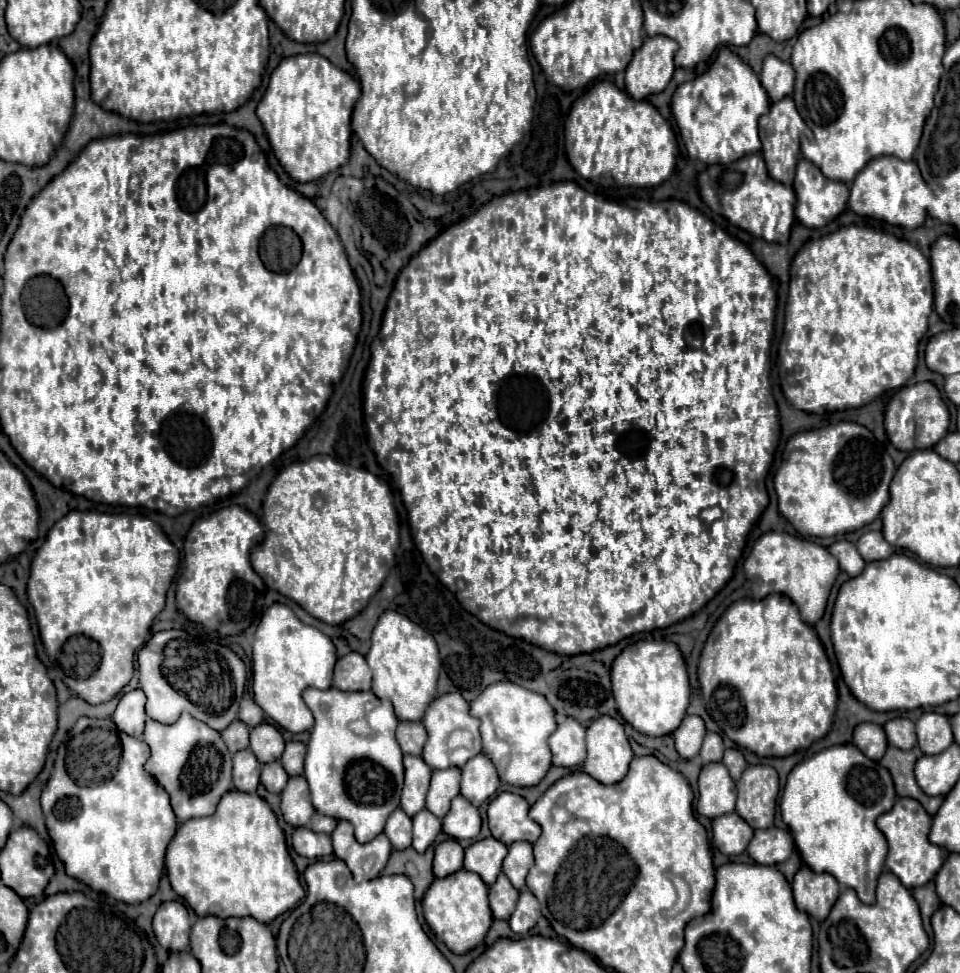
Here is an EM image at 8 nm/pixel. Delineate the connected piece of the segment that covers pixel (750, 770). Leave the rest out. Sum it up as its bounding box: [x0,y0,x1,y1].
[736,765,780,829]

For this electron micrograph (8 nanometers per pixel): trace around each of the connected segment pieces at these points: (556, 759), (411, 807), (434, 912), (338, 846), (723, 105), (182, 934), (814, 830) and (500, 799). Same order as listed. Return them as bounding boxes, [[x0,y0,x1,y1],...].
[[550,717,586,767],[400,757,432,817],[422,869,494,953],[332,821,392,881],[672,47,770,163],[154,901,190,951],[780,743,896,903],[488,793,540,845]]

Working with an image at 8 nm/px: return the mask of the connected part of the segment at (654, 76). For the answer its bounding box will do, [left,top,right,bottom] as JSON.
[626,35,678,99]

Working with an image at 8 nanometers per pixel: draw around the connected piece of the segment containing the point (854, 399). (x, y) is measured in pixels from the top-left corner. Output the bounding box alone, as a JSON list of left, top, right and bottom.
[784,225,934,415]

